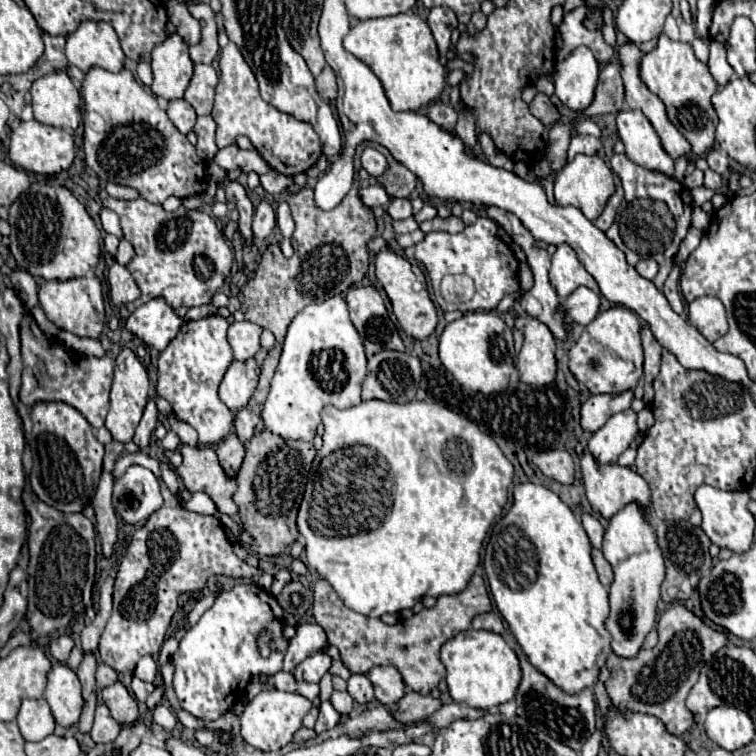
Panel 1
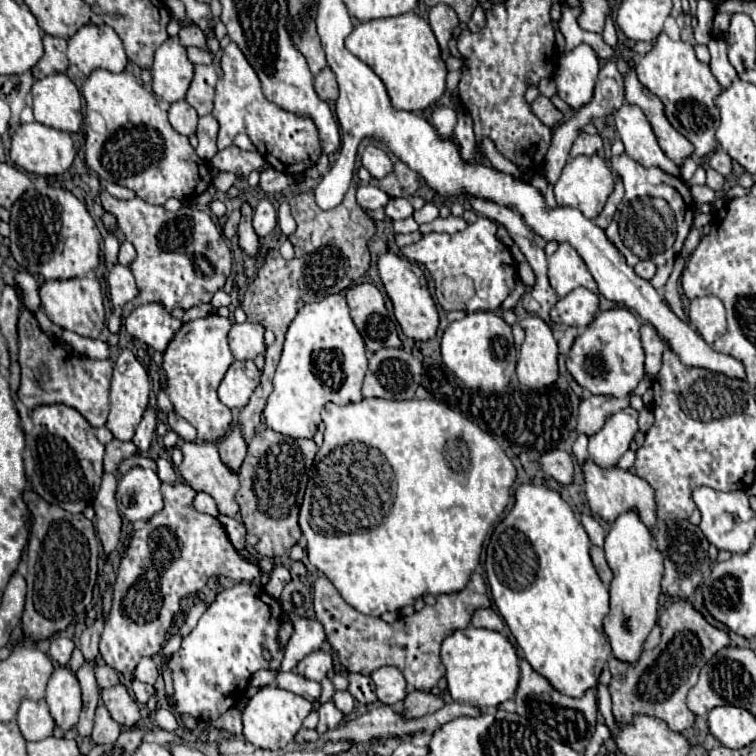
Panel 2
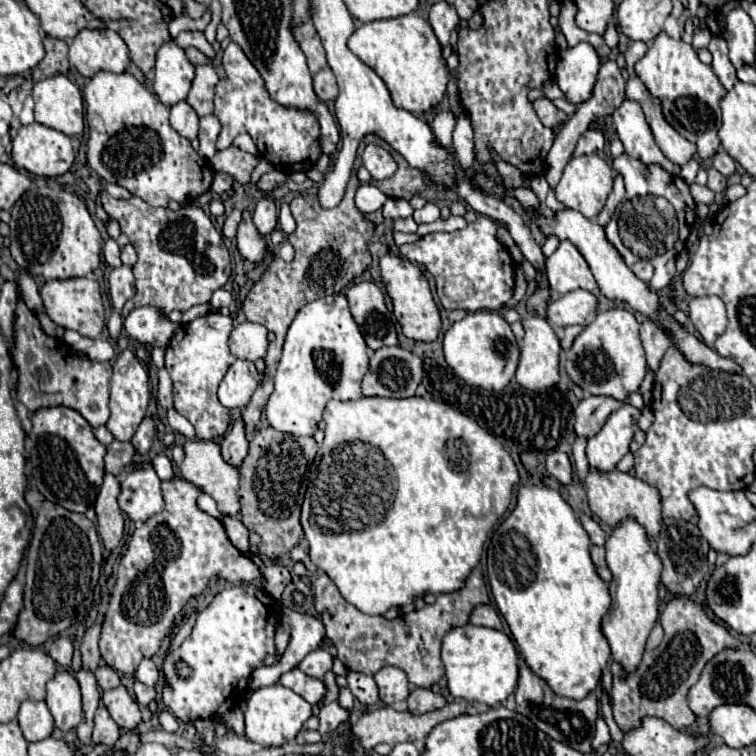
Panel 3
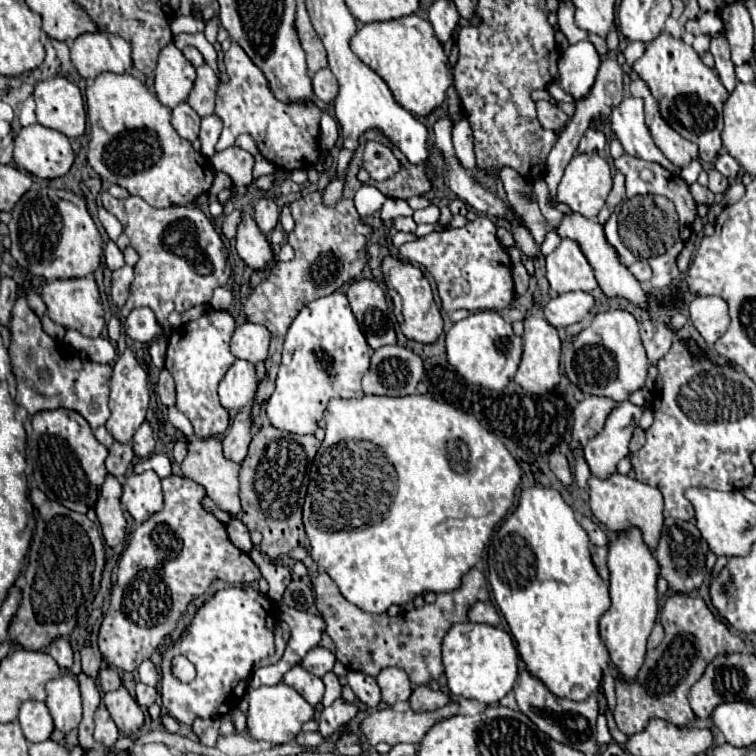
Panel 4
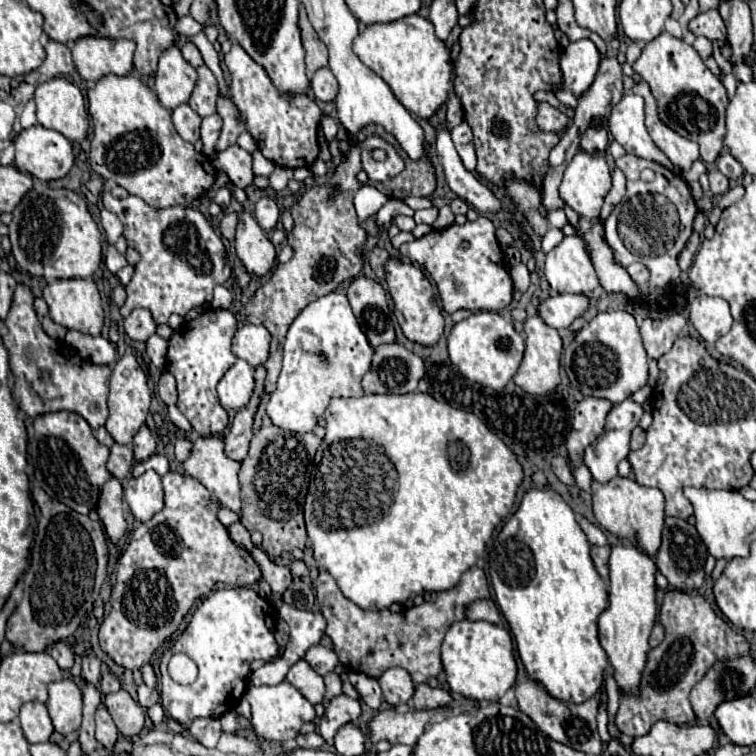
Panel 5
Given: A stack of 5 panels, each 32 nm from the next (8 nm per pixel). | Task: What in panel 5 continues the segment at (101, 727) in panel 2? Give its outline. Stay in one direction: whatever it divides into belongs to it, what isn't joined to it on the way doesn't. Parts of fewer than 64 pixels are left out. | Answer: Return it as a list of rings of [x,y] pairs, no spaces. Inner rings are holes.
[[[100,704],[98,710],[96,710],[96,740],[102,746],[106,746],[108,750],[118,740],[118,730],[116,730],[116,726],[114,726],[114,722],[112,722],[104,704]]]

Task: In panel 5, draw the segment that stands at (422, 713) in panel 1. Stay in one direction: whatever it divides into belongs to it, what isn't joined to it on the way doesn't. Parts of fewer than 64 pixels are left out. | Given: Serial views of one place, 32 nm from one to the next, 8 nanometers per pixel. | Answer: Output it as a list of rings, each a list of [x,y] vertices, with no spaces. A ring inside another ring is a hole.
[[[418,684],[414,694],[414,706],[416,710],[434,710],[444,708],[454,702],[452,694],[444,688],[430,688],[428,684]]]

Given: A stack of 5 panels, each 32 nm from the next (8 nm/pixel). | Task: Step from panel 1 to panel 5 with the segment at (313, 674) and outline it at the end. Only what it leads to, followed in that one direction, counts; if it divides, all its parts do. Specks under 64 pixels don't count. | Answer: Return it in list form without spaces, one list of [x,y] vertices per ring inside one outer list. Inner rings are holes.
[[[314,644],[314,646],[310,646],[310,650],[306,652],[304,658],[306,658],[306,660],[310,662],[310,666],[312,666],[318,674],[322,674],[322,676],[328,674],[328,672],[332,672],[332,670],[340,664],[336,652],[334,652],[332,648],[322,646],[322,644]]]

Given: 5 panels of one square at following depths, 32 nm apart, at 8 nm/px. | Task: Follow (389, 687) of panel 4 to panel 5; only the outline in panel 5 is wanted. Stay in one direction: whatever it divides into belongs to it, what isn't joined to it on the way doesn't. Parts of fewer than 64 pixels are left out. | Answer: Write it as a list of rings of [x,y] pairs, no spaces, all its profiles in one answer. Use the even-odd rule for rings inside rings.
[[[390,668],[390,670],[386,670],[378,678],[378,682],[380,682],[380,688],[382,688],[384,700],[390,706],[408,702],[414,696],[414,682],[412,682],[410,674],[406,670],[402,670],[402,668]]]

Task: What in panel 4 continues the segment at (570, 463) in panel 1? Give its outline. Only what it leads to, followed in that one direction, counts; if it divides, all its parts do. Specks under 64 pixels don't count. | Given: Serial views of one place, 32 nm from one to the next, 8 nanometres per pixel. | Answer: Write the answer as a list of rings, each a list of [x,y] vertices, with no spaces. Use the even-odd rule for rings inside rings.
[[[552,454],[550,456],[550,470],[556,474],[556,478],[562,482],[562,484],[566,484],[566,486],[570,486],[572,482],[574,482],[574,478],[572,478],[572,470],[570,470],[570,462],[568,462],[568,458],[564,456],[564,454]]]

